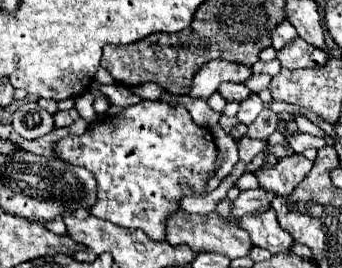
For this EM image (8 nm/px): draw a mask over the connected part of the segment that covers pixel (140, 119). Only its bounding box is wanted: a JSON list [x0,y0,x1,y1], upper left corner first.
[53,101,217,241]

